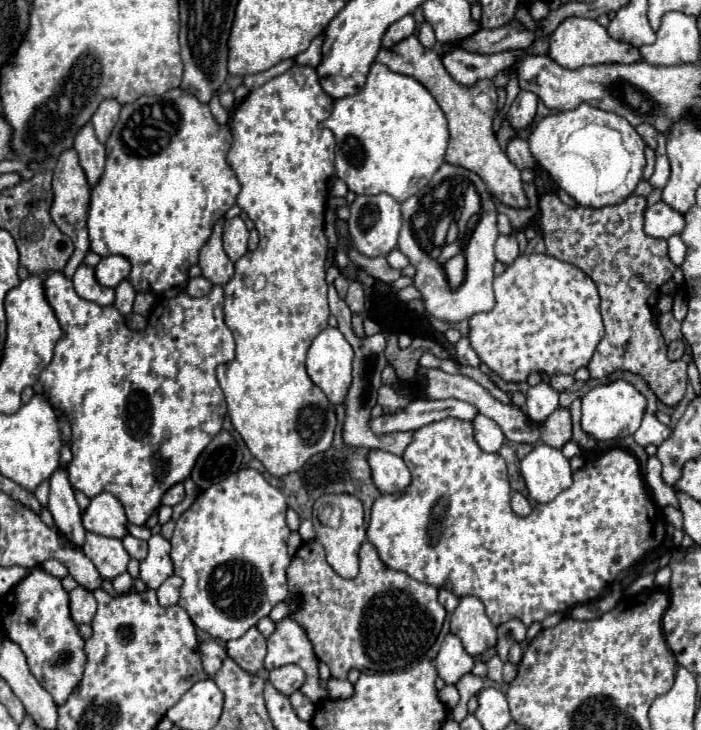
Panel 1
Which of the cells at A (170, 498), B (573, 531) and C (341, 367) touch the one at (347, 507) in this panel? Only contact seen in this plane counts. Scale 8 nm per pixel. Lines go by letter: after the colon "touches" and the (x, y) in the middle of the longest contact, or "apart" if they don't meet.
A: apart
B: touches (365, 532)
C: apart

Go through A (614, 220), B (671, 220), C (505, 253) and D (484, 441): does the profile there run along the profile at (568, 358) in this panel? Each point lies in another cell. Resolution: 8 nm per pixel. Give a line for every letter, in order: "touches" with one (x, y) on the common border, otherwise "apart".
A: touches (597, 292)
B: apart
C: touches (514, 260)
D: apart

